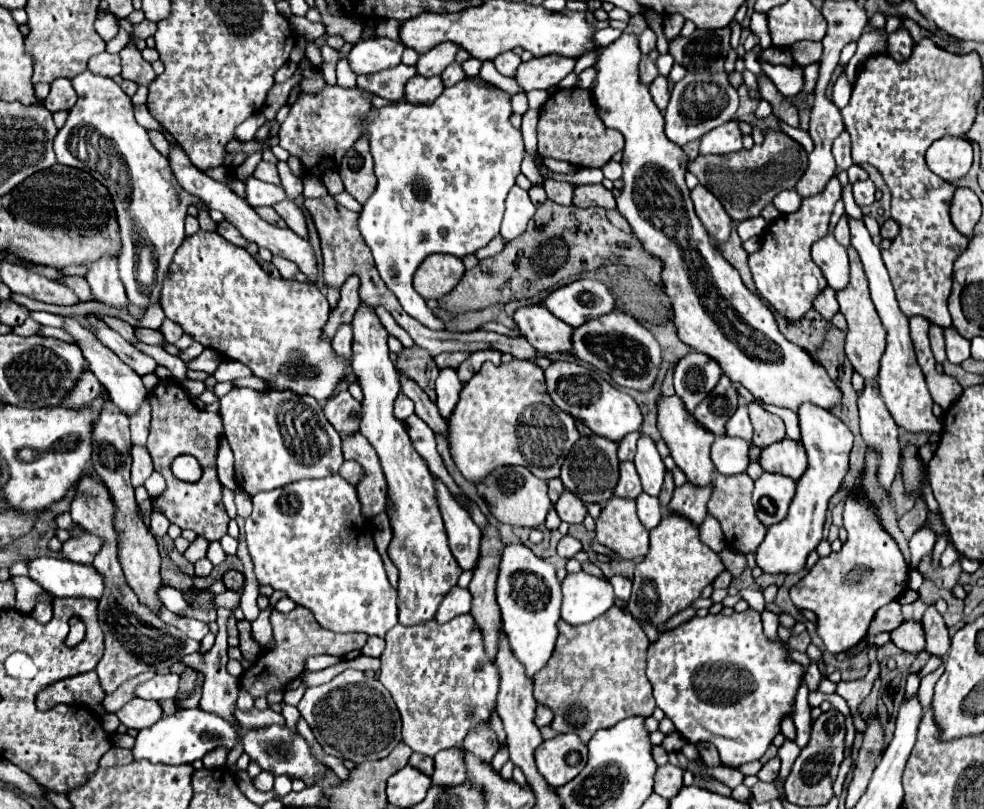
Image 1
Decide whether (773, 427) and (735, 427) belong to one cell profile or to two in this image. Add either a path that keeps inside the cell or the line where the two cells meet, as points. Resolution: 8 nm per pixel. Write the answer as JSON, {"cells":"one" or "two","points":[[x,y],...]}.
{"cells":"two","points":[[745,404],[753,427],[753,435],[751,442]]}

